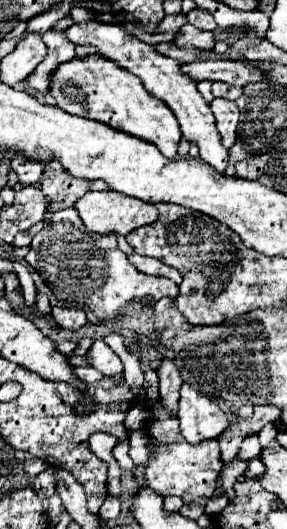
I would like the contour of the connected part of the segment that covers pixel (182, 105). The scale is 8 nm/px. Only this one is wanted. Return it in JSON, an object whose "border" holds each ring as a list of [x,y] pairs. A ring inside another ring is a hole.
{"border":[[[83,21],[83,23],[71,25],[65,31],[65,37],[75,45],[93,45],[93,47],[97,47],[101,51],[101,55],[111,59],[117,67],[127,69],[133,75],[137,75],[151,95],[155,95],[157,99],[161,99],[161,101],[165,101],[169,105],[169,109],[175,113],[175,117],[177,117],[177,121],[181,125],[183,139],[187,139],[189,143],[199,147],[199,157],[203,161],[207,161],[207,165],[211,165],[219,173],[223,173],[227,169],[229,151],[221,145],[221,137],[219,137],[219,133],[215,129],[215,117],[213,117],[209,105],[203,101],[201,93],[197,91],[195,81],[191,81],[187,75],[181,73],[179,61],[157,53],[147,43],[141,43],[139,39],[129,35],[125,25],[103,25],[99,21]]]}

